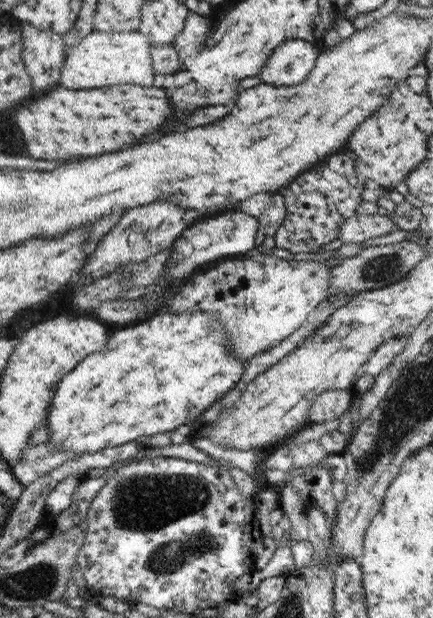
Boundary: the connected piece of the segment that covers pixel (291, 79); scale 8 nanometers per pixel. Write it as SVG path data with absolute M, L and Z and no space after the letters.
M287 40L280 43L267 58L256 82L271 85L297 85L305 81L315 65L321 44L305 40Z

